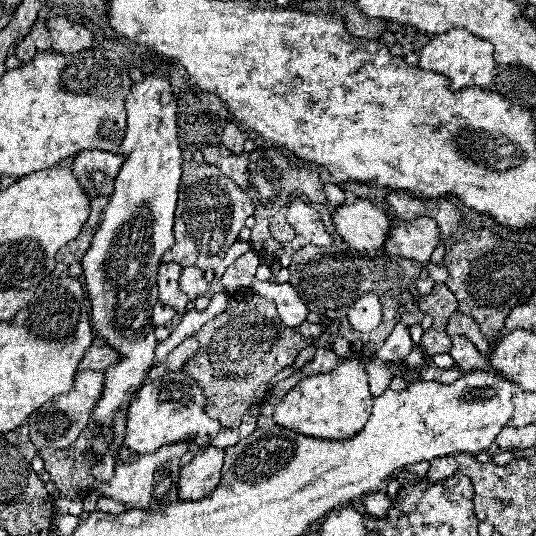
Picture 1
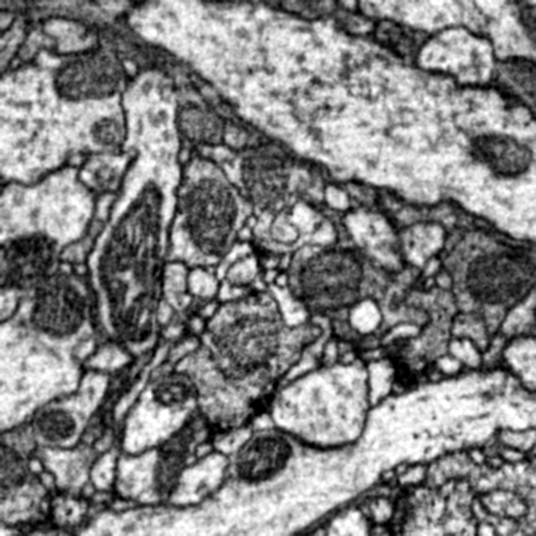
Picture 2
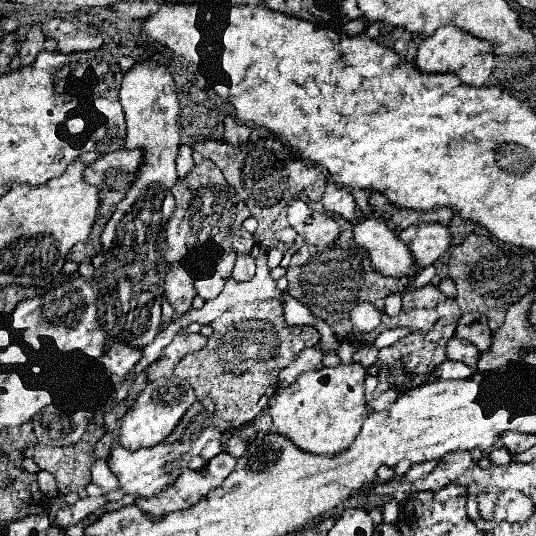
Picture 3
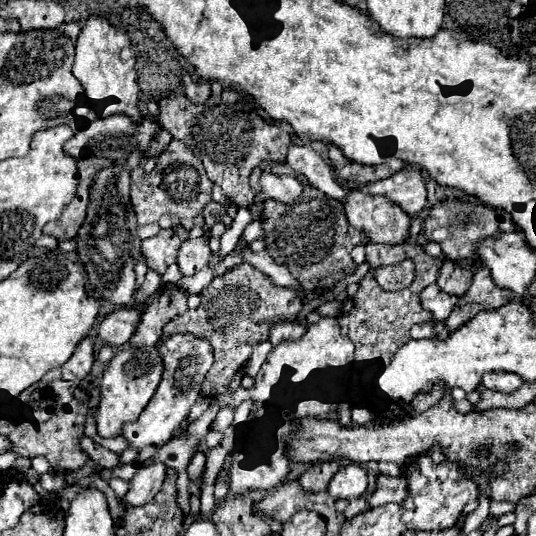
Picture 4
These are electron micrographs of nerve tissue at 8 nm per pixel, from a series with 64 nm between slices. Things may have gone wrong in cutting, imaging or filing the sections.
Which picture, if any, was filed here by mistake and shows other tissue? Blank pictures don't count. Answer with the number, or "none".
none

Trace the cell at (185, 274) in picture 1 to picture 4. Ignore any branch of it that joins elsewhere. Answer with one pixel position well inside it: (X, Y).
(193, 257)

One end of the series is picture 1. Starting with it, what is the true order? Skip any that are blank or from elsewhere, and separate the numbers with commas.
1, 2, 3, 4

